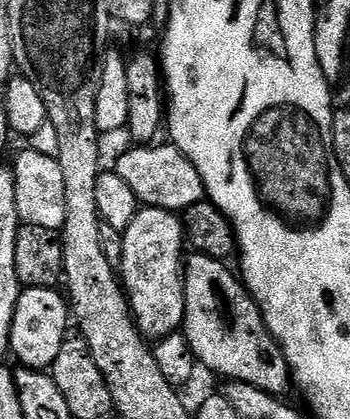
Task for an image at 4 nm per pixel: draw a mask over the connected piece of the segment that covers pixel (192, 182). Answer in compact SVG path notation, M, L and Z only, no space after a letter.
M173 144L167 146L134 146L119 156L114 174L125 182L141 205L182 212L205 199L205 188L199 172Z

